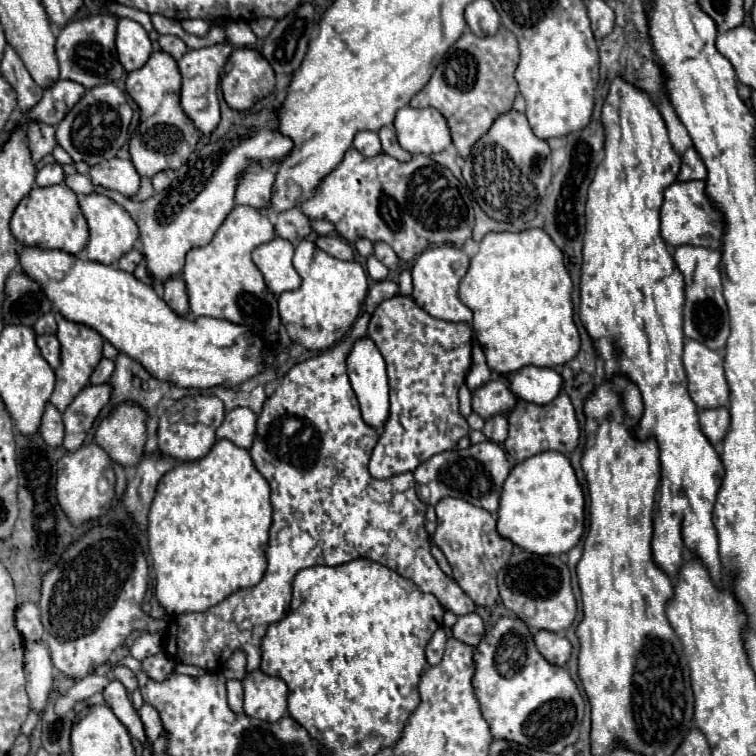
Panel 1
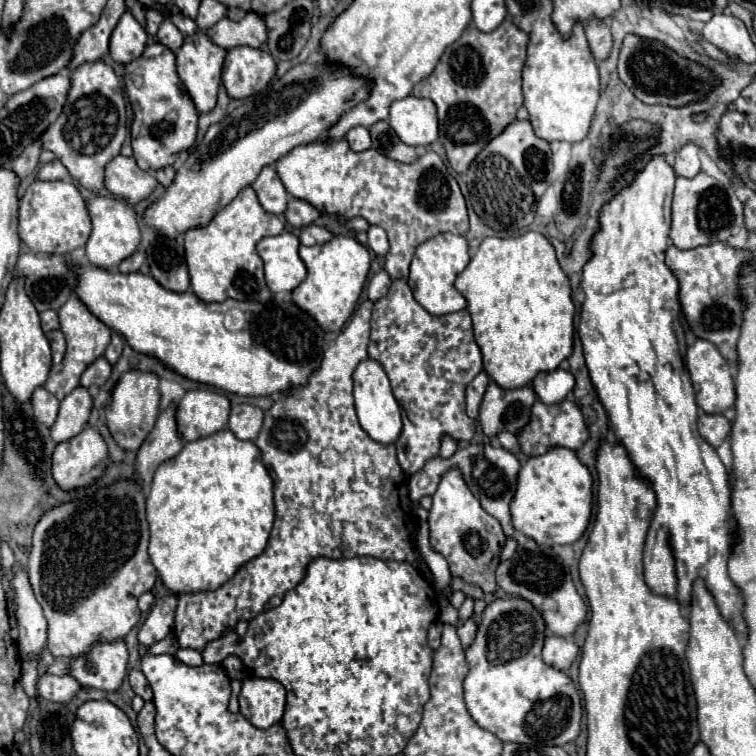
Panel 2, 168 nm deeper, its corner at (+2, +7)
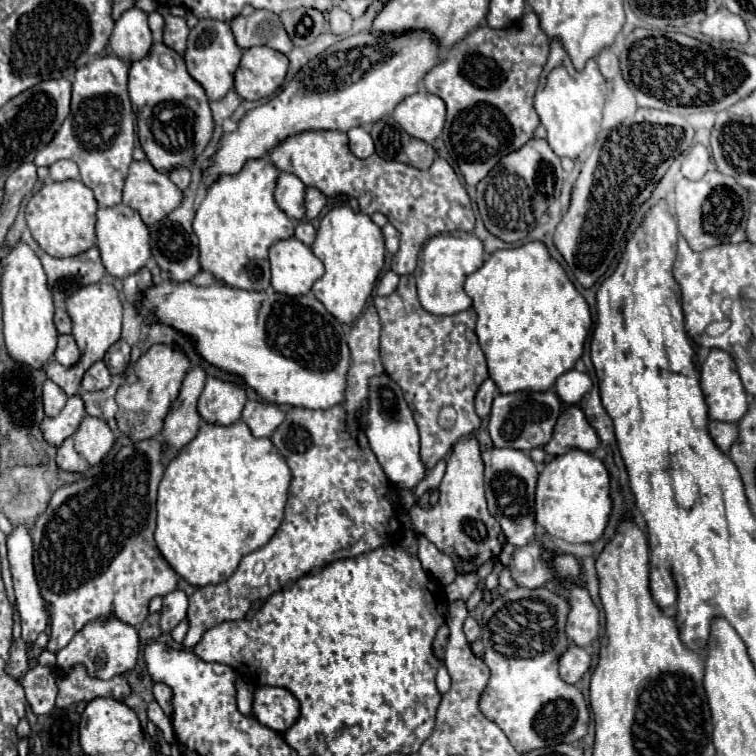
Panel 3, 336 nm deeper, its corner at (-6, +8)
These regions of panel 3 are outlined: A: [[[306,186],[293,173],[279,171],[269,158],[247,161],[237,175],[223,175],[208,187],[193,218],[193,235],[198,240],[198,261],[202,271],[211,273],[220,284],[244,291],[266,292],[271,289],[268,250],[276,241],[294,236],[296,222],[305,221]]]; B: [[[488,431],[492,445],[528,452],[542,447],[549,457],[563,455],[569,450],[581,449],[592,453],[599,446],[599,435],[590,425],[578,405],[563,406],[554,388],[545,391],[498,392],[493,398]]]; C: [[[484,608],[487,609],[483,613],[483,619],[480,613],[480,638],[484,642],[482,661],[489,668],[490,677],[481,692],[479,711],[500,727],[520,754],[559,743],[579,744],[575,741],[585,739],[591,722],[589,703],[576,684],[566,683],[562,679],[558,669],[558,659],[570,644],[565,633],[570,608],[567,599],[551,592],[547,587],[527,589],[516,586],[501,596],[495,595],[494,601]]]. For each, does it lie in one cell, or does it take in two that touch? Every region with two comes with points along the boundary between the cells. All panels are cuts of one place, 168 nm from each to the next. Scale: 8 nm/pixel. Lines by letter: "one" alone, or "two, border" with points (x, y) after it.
A: two, border (280, 172), (275, 180), (273, 190), (274, 202), (295, 222)
B: two, border (563, 406), (552, 428), (550, 439), (541, 446)
C: one

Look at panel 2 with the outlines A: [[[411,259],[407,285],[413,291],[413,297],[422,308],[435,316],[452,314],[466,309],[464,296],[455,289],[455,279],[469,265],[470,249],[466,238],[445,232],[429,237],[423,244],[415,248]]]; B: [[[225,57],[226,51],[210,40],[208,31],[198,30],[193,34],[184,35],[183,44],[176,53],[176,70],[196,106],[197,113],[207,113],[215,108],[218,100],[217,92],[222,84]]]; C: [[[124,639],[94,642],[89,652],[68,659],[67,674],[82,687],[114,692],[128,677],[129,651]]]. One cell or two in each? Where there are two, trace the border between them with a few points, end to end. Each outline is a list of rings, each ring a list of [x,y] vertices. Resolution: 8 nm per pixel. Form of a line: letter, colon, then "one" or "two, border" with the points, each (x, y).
A: one
B: one
C: one

